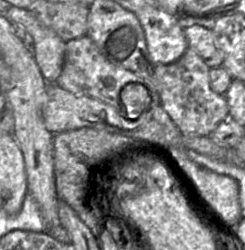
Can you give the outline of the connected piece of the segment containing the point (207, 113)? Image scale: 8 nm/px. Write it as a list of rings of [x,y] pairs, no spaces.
[[[189,47],[175,62],[155,65],[160,105],[185,136],[208,136],[221,122],[229,119],[226,97],[212,90],[209,70],[210,67]]]

